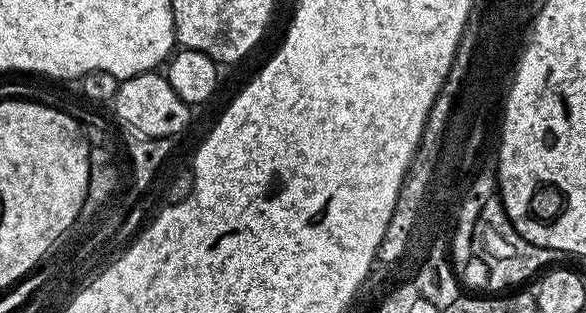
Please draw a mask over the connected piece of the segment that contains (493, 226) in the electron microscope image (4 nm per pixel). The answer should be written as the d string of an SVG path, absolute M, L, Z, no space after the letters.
M498 197L485 201L485 205L481 208L481 214L477 217L477 225L473 225L471 253L478 262L479 259L483 262L483 267L487 270L487 283L495 290L492 291L495 293L518 288L515 287L518 283L523 283L536 274L535 279L540 273L554 268L560 262L558 259L561 259L561 252L557 249L545 249L525 241L525 237L521 237L521 233L513 229L513 221L509 221L503 203Z

